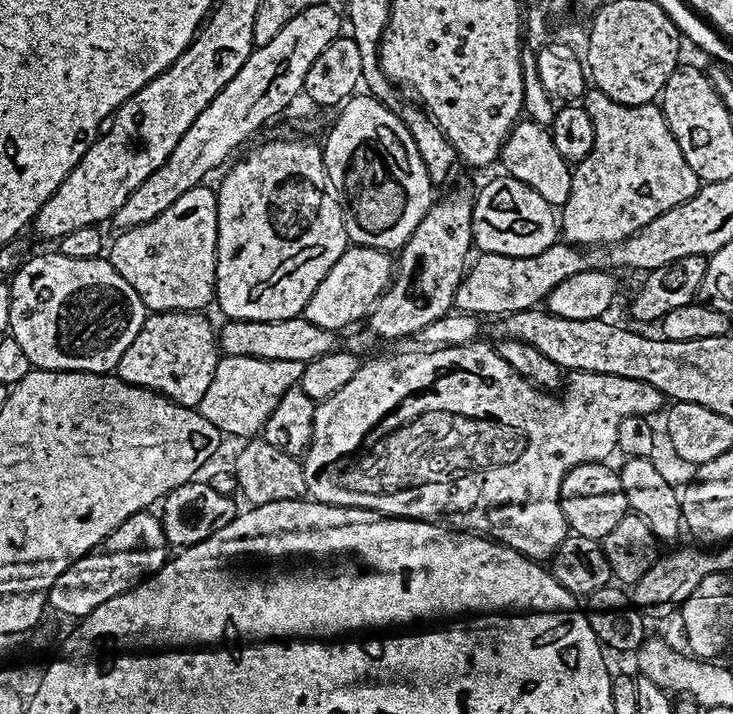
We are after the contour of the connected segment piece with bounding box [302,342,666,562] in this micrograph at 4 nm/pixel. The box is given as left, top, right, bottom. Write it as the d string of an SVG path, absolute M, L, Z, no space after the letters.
M490 343L459 344L449 348L430 348L416 350L420 352L396 352L393 356L380 356L377 360L361 363L360 369L330 398L319 401L314 410L312 423L312 440L302 454L308 496L319 504L337 504L343 508L368 508L371 512L380 512L383 516L399 516L406 520L430 520L443 522L456 530L469 534L479 534L491 538L515 552L521 552L537 562L551 557L556 547L569 535L570 529L562 514L560 491L562 482L570 470L579 464L595 464L607 461L611 452L617 451L618 422L631 416L647 416L658 411L665 403L666 397L654 386L638 382L634 378L622 378L597 372L573 372L567 377L564 397L536 388L528 380L523 380L513 368L506 366Z

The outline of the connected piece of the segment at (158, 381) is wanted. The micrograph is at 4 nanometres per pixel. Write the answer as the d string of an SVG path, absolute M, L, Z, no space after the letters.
M152 312L151 314L145 315L144 321L142 322L142 330L138 330L138 334L134 338L134 342L130 342L130 346L126 346L126 354L122 354L122 358L119 362L117 362L114 375L119 378L122 382L126 382L127 384L133 384L134 386L138 386L139 388L149 388L150 391L156 392L160 396L164 396L167 400L172 400L175 404L181 404L184 408L196 408L202 402L202 394L206 394L206 390L210 386L210 378L214 378L214 370L216 369L216 361L218 359L218 332L215 327L211 328L210 325L207 324L206 321L203 320L203 315L197 314L196 312Z

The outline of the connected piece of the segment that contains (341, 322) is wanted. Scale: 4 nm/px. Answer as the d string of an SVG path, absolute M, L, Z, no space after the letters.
M349 246L340 255L338 262L330 266L326 278L322 278L310 302L306 302L302 315L305 320L314 322L314 326L339 333L340 328L347 324L352 324L355 320L363 321L376 305L376 299L387 290L393 279L394 260L389 253L381 252L379 248Z

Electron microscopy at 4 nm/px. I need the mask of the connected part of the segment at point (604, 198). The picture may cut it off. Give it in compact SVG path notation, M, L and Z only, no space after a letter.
M592 90L587 93L586 107L594 122L594 148L581 164L572 168L570 198L566 198L558 216L558 228L567 243L577 246L614 244L654 222L658 214L666 214L666 210L674 210L674 206L694 198L702 181L690 170L663 111L655 103L619 104L614 98Z

